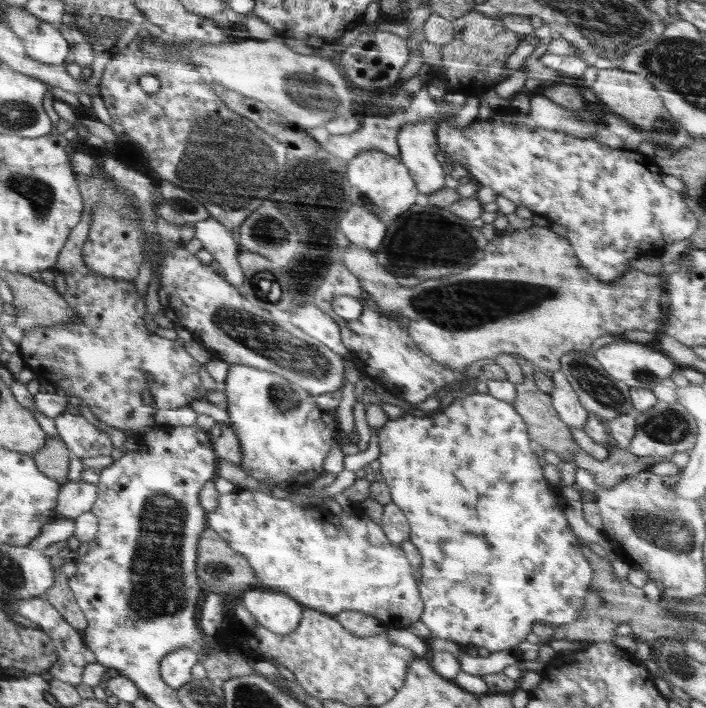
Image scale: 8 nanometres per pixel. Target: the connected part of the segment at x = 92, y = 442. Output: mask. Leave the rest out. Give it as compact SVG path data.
M64 412L54 418L59 438L71 449L73 456L96 458L112 452L112 439L106 432L97 430L84 417Z

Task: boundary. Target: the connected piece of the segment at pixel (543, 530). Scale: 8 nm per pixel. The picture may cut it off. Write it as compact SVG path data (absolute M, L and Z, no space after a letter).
M475 391L466 397L456 397L443 410L443 413L432 418L402 415L398 420L389 421L378 433L377 459L381 466L382 481L388 485L391 501L406 515L410 525L409 540L422 556L422 577L418 580L417 587L425 607L420 620L430 630L431 638L451 640L462 645L471 644L477 648L486 648L490 652L511 652L518 643L526 640L526 635L531 632L534 623L556 626L576 620L583 607L593 570L565 517L565 499L553 491L551 484L543 479L543 467L540 466L539 457L534 452L534 442L530 440L526 424L511 403L498 400L489 393Z

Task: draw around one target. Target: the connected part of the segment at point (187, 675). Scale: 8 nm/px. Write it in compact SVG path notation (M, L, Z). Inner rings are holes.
M188 647L179 648L163 656L160 665L162 680L174 689L180 688L192 679L193 666L198 662L198 654Z

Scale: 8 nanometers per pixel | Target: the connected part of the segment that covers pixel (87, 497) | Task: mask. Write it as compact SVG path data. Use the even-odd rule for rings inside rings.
M84 481L61 485L56 507L58 516L75 519L90 511L97 499L97 490L97 485Z

